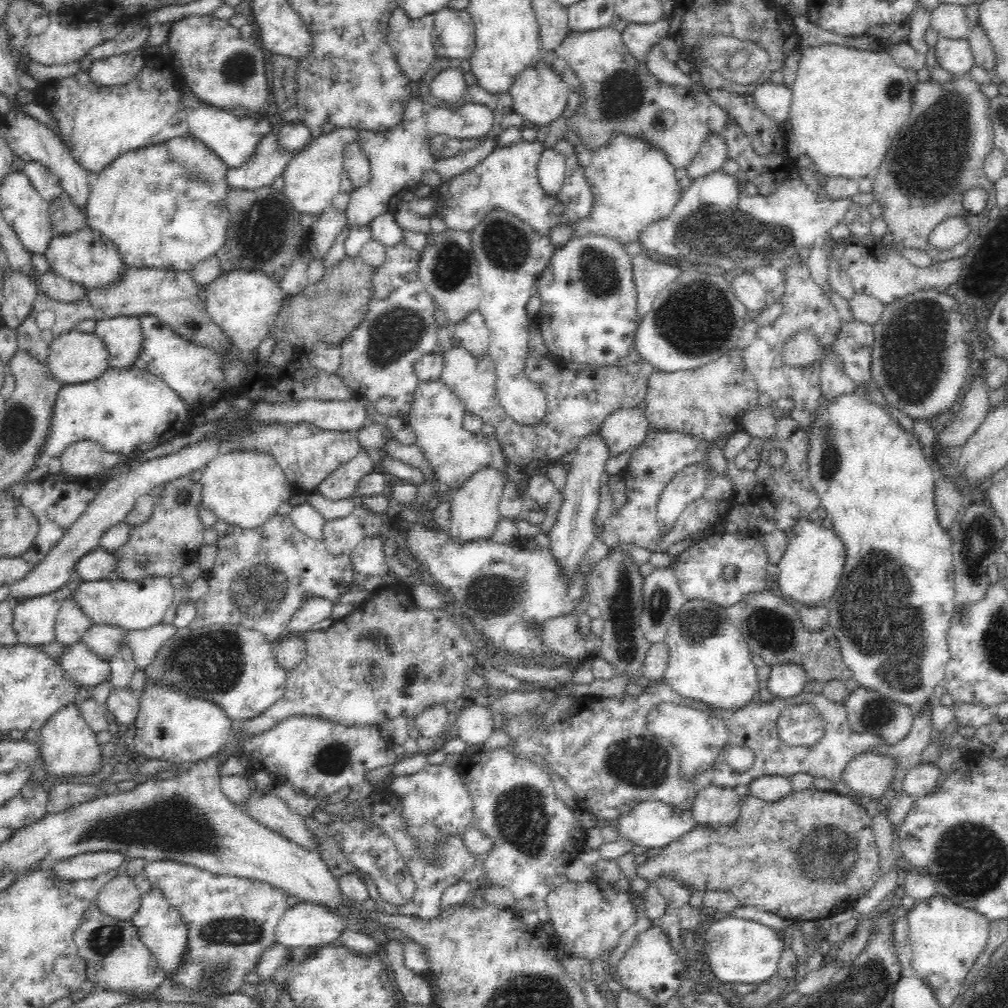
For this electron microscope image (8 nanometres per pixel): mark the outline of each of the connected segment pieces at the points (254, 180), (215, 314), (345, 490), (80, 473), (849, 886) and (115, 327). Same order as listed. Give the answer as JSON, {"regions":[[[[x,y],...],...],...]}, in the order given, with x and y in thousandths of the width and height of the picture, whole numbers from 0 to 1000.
{"regions":[[[[270,132],[264,135],[256,147],[254,153],[244,163],[236,167],[227,167],[224,171],[224,179],[228,187],[240,188],[254,188],[255,187],[270,183],[275,174],[280,173],[286,161],[308,147],[310,138],[306,139],[293,150],[278,146],[276,134]]],[[[242,268],[221,269],[209,281],[200,285],[200,289],[206,313],[232,336],[232,340],[240,346],[242,356],[247,356],[257,339],[268,330],[283,295],[283,290],[273,276],[268,276],[262,270]]],[[[357,446],[347,458],[339,460],[313,484],[324,496],[354,495],[353,486],[361,471],[374,466],[371,456],[363,446]]],[[[79,437],[62,446],[61,468],[73,473],[91,474],[103,465],[101,453],[104,447],[97,438]]],[[[806,780],[800,782],[800,784],[787,785],[782,790],[772,794],[772,796],[760,796],[755,792],[742,788],[736,791],[734,812],[722,819],[722,821],[707,821],[690,820],[687,825],[678,827],[670,834],[667,834],[664,838],[657,840],[657,845],[644,851],[639,856],[631,858],[631,867],[639,873],[644,875],[651,869],[661,866],[673,874],[678,875],[685,881],[692,881],[694,883],[721,883],[726,884],[728,889],[731,890],[734,900],[750,900],[760,903],[760,905],[768,905],[771,909],[784,912],[786,915],[798,915],[800,913],[813,913],[820,912],[826,908],[836,906],[845,900],[851,891],[854,891],[859,887],[860,883],[863,883],[871,872],[873,871],[873,842],[871,842],[871,836],[869,836],[869,828],[867,828],[867,822],[865,821],[866,813],[861,810],[861,804],[857,800],[853,799],[851,795],[847,795],[845,788],[835,789],[828,785],[817,782],[812,782]]],[[[114,313],[96,318],[92,330],[100,335],[106,347],[106,363],[117,367],[127,367],[134,363],[142,333],[136,313]]]]}

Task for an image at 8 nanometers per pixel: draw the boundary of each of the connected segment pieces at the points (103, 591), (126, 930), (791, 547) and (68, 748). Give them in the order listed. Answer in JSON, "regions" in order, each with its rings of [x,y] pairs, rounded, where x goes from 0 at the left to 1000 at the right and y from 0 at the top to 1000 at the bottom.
{"regions":[[[[150,571],[142,574],[101,574],[84,576],[75,585],[73,592],[79,596],[83,606],[91,612],[93,619],[117,620],[127,626],[138,626],[159,619],[165,605],[171,600],[174,583],[169,572]]],[[[91,892],[72,929],[77,947],[85,958],[86,973],[95,976],[97,982],[121,982],[135,987],[152,983],[164,967],[157,959],[152,946],[138,931],[137,923],[129,914],[117,913],[98,901]]],[[[794,515],[782,527],[781,546],[772,558],[770,580],[776,591],[790,601],[811,601],[812,597],[823,595],[833,577],[835,563],[839,558],[839,545],[829,532],[827,525],[819,524],[813,518]]],[[[75,698],[62,703],[41,723],[41,768],[47,771],[73,772],[91,770],[101,762],[101,738],[95,727],[79,711]]]]}

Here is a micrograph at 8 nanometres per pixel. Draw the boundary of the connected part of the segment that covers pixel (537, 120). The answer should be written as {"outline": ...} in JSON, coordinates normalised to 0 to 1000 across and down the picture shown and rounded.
{"outline":[[[537,58],[533,59],[531,65],[519,72],[514,80],[504,90],[508,94],[509,108],[518,114],[523,124],[532,125],[542,123],[551,127],[563,113],[569,100],[563,83],[552,71],[546,68]]]}

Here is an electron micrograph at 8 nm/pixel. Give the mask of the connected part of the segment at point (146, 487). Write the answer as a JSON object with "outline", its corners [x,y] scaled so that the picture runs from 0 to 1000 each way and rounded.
{"outline":[[[206,431],[202,437],[189,442],[184,442],[178,448],[151,454],[151,456],[139,459],[126,468],[117,469],[112,475],[107,476],[95,493],[89,495],[85,506],[68,522],[65,530],[53,542],[50,549],[38,558],[34,565],[30,565],[22,573],[8,579],[10,595],[15,597],[44,591],[44,589],[50,589],[63,580],[69,580],[79,556],[99,543],[99,534],[103,532],[103,528],[109,522],[125,516],[126,510],[133,504],[139,492],[148,491],[151,485],[165,480],[169,476],[175,476],[192,466],[201,465],[208,456],[221,448],[220,440],[222,439],[216,434]]]}

